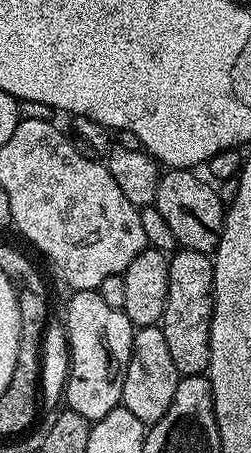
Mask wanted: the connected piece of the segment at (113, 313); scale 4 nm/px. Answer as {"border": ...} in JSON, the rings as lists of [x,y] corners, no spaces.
{"border":[[[79,289],[74,298],[66,305],[66,337],[70,340],[70,374],[66,377],[65,408],[76,411],[76,415],[84,415],[91,423],[104,419],[108,411],[119,408],[124,391],[124,375],[128,371],[128,359],[132,355],[132,339],[135,326],[126,318],[125,313],[116,307],[108,307],[104,299],[100,299],[97,291]]]}

